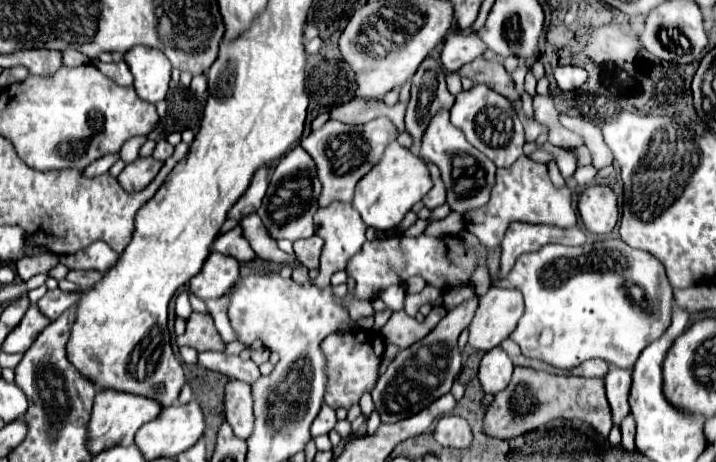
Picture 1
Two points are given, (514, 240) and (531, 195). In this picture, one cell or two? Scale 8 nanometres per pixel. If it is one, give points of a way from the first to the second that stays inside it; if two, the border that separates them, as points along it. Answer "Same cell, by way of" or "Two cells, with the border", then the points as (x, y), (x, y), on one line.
Two cells, with the border (499, 247), (508, 226), (512, 222), (547, 224), (563, 229), (571, 228), (579, 223)

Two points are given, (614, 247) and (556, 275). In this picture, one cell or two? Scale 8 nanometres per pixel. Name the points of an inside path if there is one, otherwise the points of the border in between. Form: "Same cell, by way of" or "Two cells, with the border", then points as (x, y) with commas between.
Same cell, by way of (588, 264)

